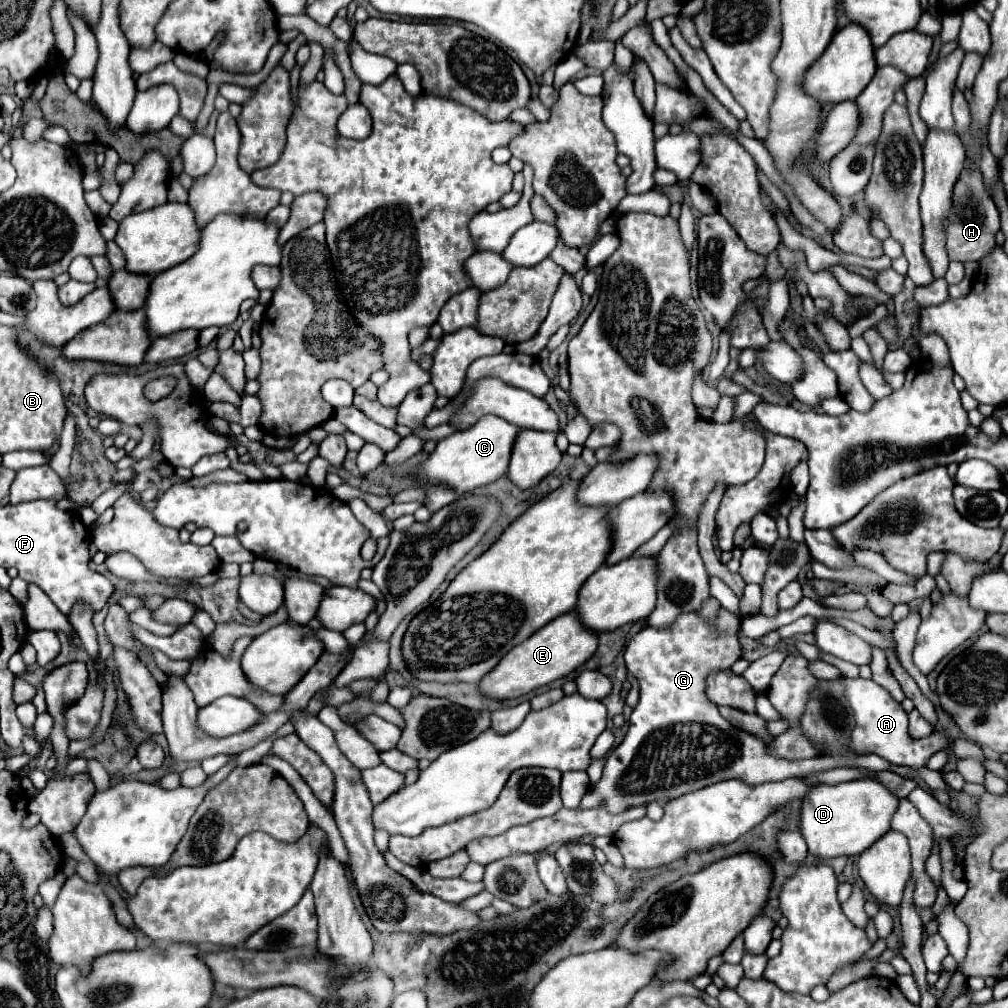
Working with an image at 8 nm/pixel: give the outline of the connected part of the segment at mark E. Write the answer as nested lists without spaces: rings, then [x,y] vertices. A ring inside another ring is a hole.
[[[575,611],[565,613],[551,623],[547,623],[543,629],[533,633],[529,639],[513,647],[479,683],[479,693],[483,693],[491,701],[507,701],[507,699],[519,699],[527,695],[529,691],[543,687],[555,679],[561,679],[575,671],[581,663],[585,663],[597,649],[597,635],[583,629],[577,621]]]

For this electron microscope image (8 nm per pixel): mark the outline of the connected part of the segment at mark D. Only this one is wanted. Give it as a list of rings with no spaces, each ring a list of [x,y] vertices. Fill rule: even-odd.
[[[857,779],[837,785],[813,785],[801,799],[799,831],[809,847],[809,853],[819,859],[831,859],[839,855],[859,855],[871,841],[889,831],[891,815],[897,809],[899,799],[891,797],[883,785],[873,779]]]

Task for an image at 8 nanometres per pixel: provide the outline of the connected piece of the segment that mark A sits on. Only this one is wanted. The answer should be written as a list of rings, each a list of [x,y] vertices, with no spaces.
[[[845,679],[847,685],[847,701],[855,715],[855,729],[851,733],[851,751],[863,755],[863,753],[875,753],[883,759],[887,759],[891,765],[903,765],[911,769],[921,769],[927,765],[929,757],[941,749],[947,749],[951,745],[951,739],[945,731],[937,729],[929,737],[913,739],[909,735],[907,727],[907,713],[901,709],[901,703],[893,701],[893,697],[875,681],[865,679]]]

